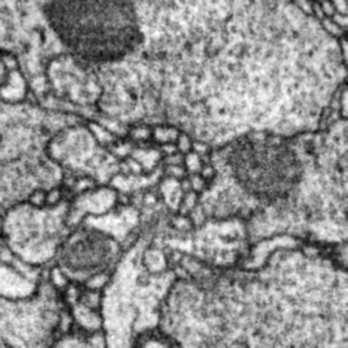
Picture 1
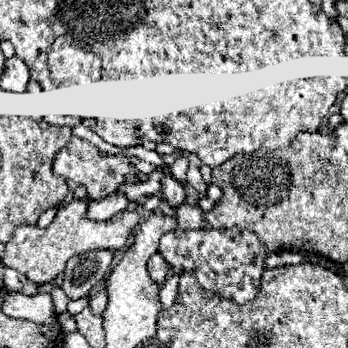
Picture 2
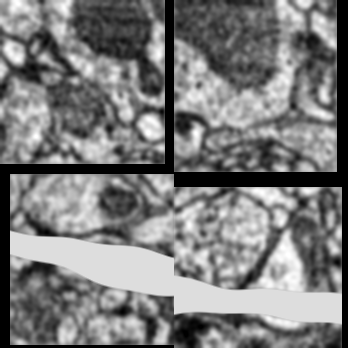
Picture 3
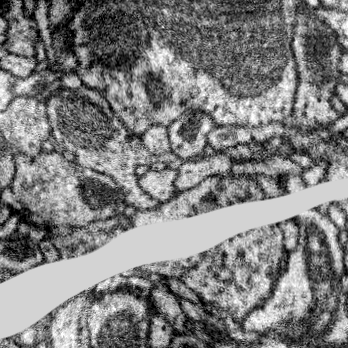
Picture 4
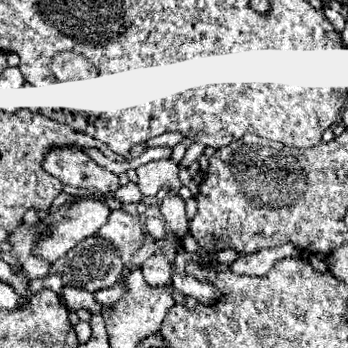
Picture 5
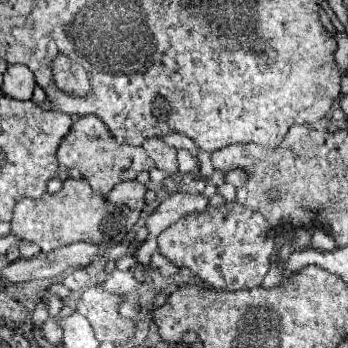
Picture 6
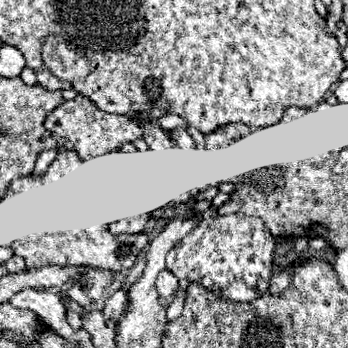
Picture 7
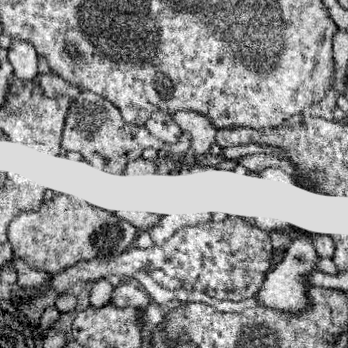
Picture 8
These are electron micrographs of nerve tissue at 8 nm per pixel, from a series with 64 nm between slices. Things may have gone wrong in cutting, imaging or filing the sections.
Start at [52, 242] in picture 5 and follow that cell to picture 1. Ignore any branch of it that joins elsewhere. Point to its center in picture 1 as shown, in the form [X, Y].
[100, 200]

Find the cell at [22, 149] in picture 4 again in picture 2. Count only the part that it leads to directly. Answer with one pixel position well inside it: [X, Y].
[3, 176]

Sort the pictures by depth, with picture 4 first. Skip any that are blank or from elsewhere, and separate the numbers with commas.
4, 3, 8, 6, 7, 2, 1, 5

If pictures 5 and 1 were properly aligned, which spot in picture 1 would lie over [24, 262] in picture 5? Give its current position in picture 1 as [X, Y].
[21, 247]

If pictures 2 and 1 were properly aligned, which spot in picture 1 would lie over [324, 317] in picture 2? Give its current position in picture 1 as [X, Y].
[324, 303]

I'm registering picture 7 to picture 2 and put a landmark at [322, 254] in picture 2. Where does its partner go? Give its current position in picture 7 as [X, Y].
[324, 243]

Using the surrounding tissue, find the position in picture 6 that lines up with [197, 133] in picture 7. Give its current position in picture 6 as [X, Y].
[204, 153]

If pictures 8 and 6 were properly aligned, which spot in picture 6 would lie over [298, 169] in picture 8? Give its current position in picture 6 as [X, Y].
[295, 183]

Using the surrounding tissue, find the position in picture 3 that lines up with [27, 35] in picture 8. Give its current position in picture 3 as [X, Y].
[15, 30]

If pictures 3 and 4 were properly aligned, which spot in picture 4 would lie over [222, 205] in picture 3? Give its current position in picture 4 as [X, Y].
[223, 194]

